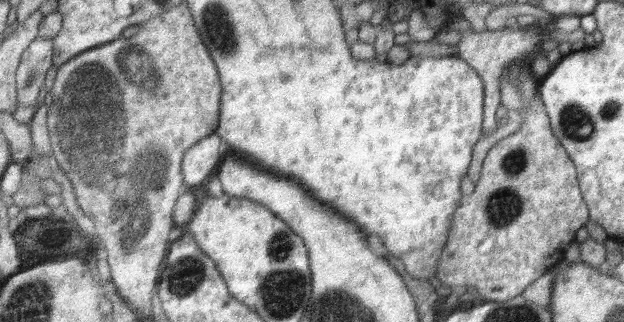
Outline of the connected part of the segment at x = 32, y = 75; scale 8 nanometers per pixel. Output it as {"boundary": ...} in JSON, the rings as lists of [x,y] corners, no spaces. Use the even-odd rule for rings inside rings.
{"boundary":[[[38,37],[24,54],[18,74],[19,107],[39,107],[38,99],[55,65],[56,38]]]}

